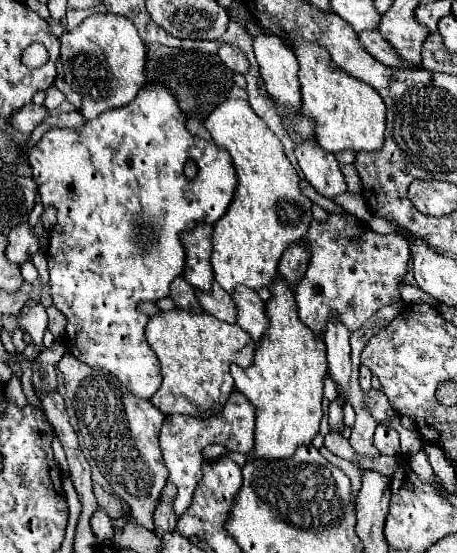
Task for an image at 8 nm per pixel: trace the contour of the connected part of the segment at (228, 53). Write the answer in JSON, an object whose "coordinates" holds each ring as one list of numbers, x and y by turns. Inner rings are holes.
{"coordinates":[[220,44,218,56,220,56,220,60,222,60,230,70,234,70,234,72,244,74,244,72,248,70,248,60,246,60,244,52,238,50,238,48,232,46,232,44]]}

